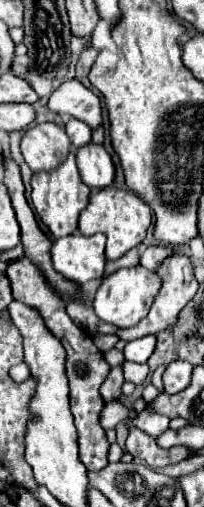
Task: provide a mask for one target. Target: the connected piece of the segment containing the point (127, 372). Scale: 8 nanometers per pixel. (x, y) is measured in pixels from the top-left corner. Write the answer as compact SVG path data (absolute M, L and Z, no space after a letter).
M125 361L123 363L123 375L126 381L135 385L142 384L149 373L149 367L145 364L138 364L134 362Z

